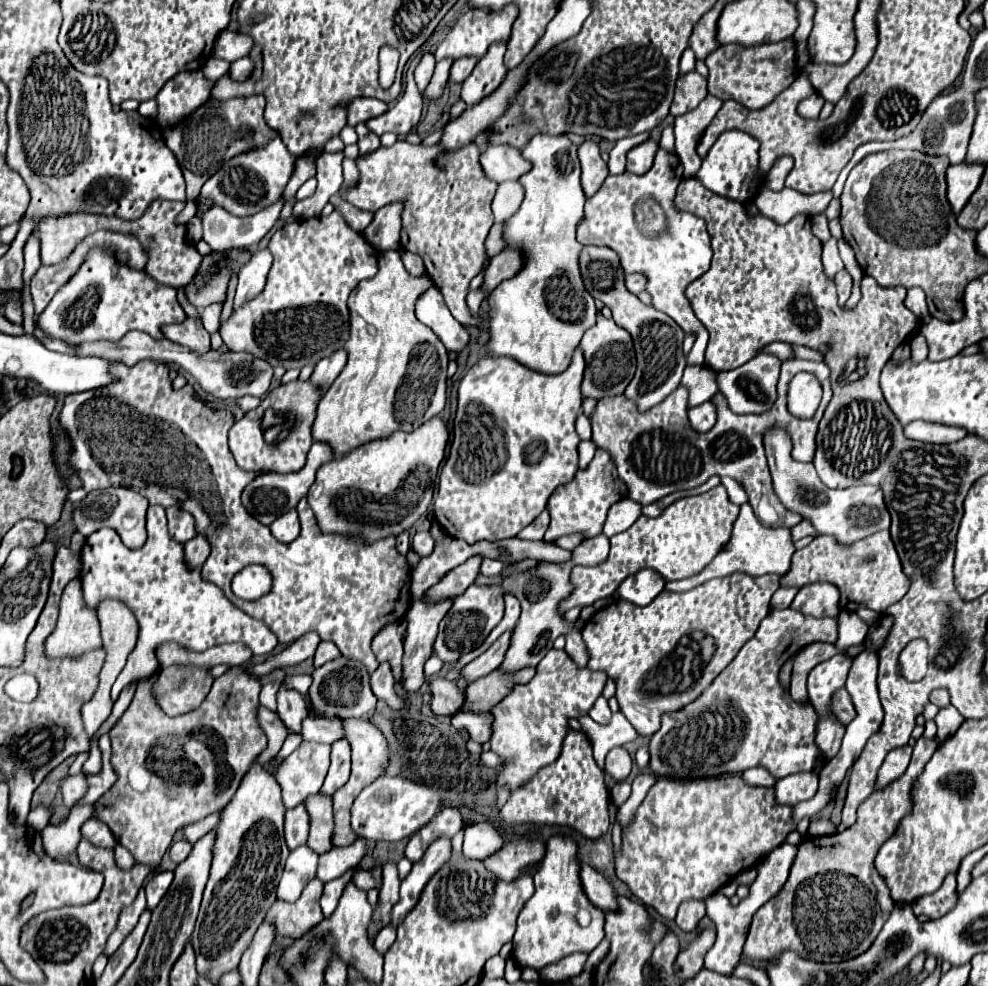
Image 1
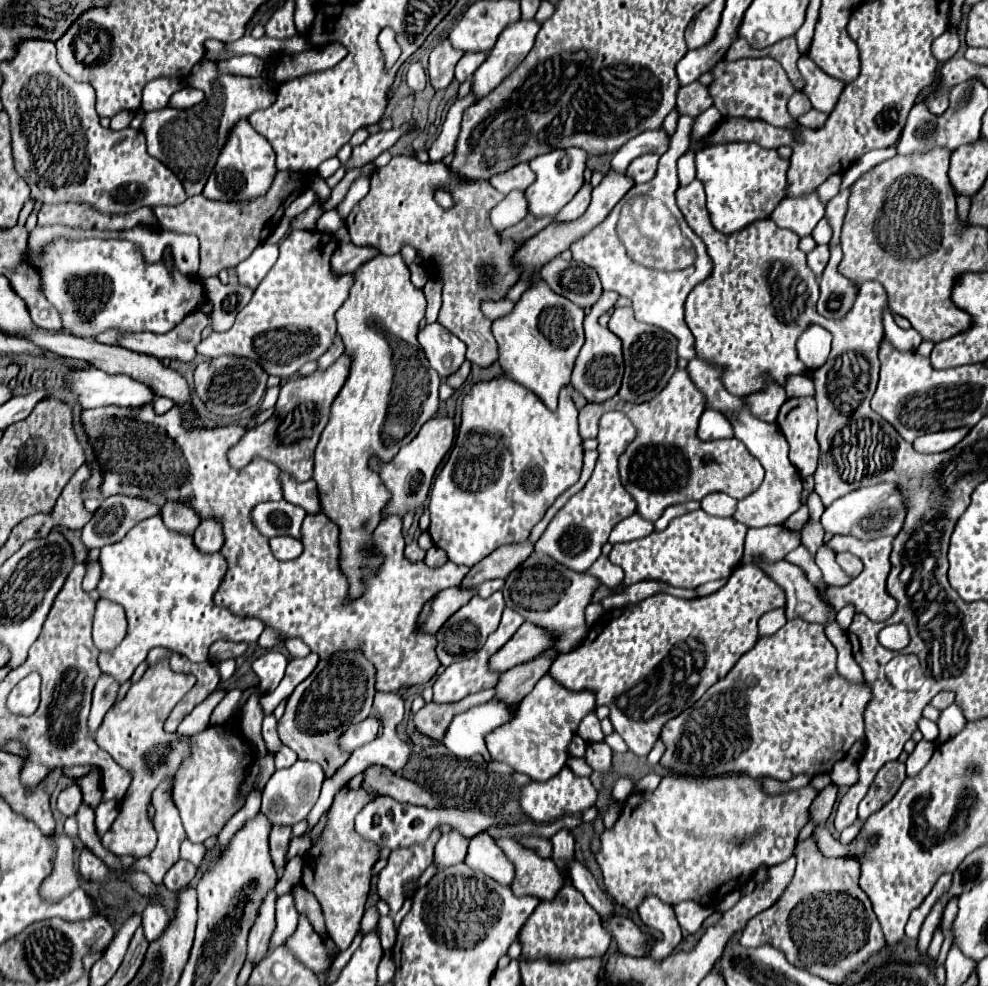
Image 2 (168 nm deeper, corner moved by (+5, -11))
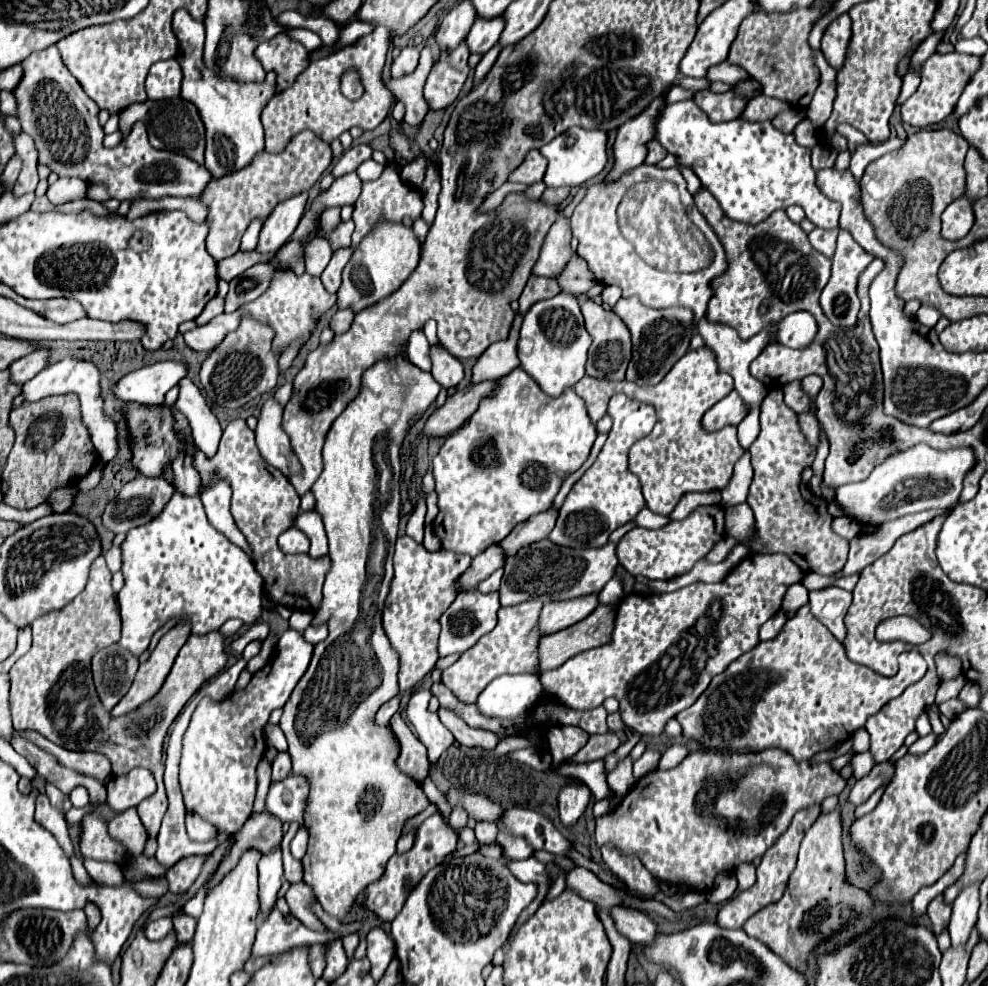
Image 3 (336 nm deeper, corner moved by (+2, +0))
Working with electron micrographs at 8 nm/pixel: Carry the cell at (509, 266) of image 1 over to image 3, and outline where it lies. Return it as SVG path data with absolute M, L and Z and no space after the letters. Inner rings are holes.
M663 92L659 100L653 100L649 104L647 112L641 112L639 116L635 116L635 120L627 120L627 124L623 124L617 130L617 140L613 146L615 166L607 176L609 182L617 180L625 170L641 166L645 162L647 144L655 138L655 120L657 120L659 108L665 106L665 98L667 94Z

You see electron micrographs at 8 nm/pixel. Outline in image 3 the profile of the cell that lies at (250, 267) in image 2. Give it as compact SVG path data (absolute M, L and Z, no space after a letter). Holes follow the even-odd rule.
M299 192L295 196L289 196L287 200L281 200L273 208L271 216L267 216L265 220L257 252L261 254L277 252L295 232L301 216L305 214L305 204L307 204L307 192Z

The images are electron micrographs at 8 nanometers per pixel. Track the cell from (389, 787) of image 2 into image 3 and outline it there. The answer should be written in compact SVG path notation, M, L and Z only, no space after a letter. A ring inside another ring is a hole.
M449 790L447 800L451 806L455 806L455 802L461 802L467 810L467 814L475 820L485 820L485 822L493 822L499 824L501 816L503 816L503 808L495 802L491 802L487 796L483 794L467 794L463 790Z

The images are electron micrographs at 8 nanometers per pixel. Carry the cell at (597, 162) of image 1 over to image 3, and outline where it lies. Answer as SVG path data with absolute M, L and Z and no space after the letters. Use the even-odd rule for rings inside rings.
M559 216L545 238L545 244L543 244L543 250L541 250L537 264L533 268L533 274L557 280L559 278L557 274L563 272L563 268L569 264L569 260L573 256L569 242L571 242L569 220Z

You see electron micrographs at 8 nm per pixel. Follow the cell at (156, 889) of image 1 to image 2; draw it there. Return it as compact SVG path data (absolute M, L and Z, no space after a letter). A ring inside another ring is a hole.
M150 901L142 913L142 929L148 941L154 941L168 925L168 909L160 901Z

